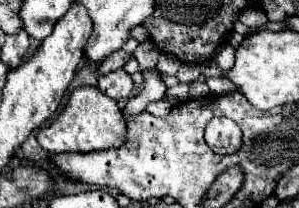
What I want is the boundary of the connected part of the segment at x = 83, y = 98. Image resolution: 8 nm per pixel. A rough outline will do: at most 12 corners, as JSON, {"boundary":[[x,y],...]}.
{"boundary":[[82,86],[36,140],[50,154],[120,146],[116,100]]}

